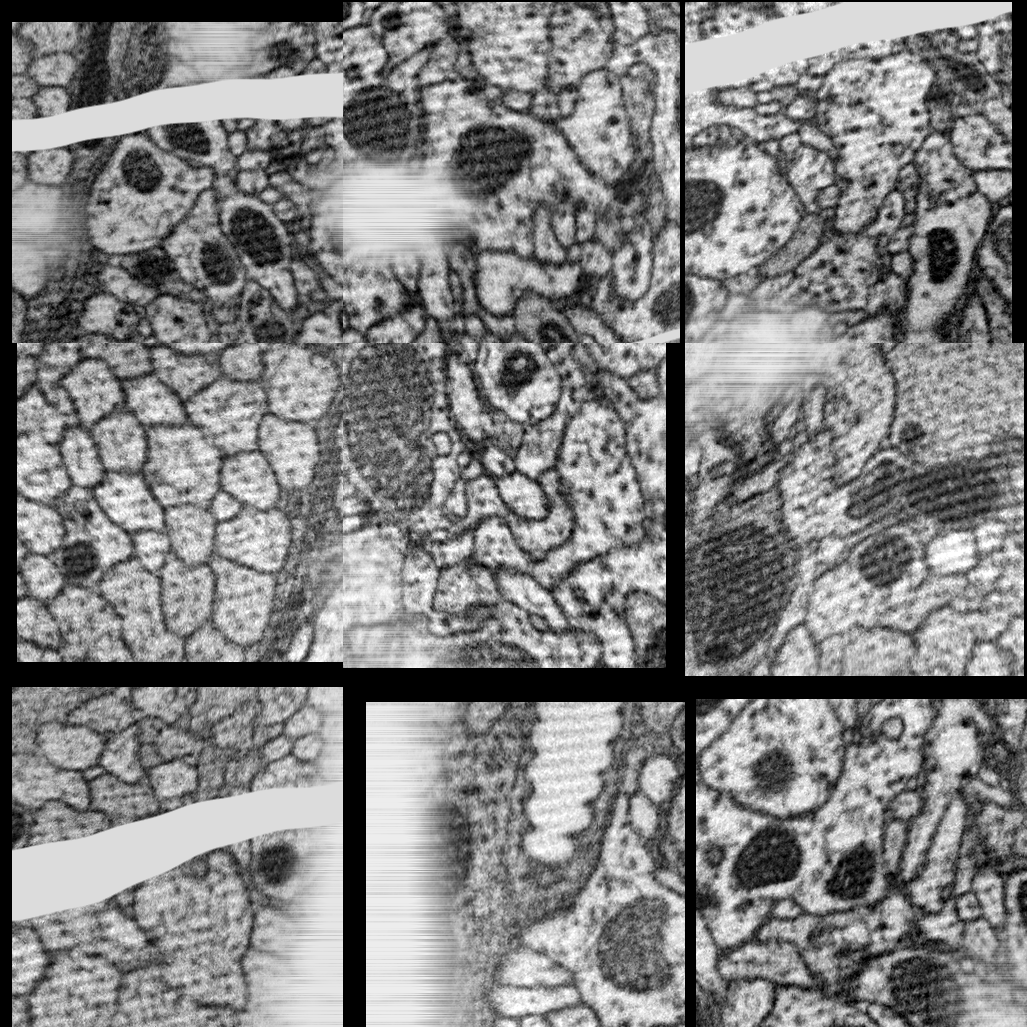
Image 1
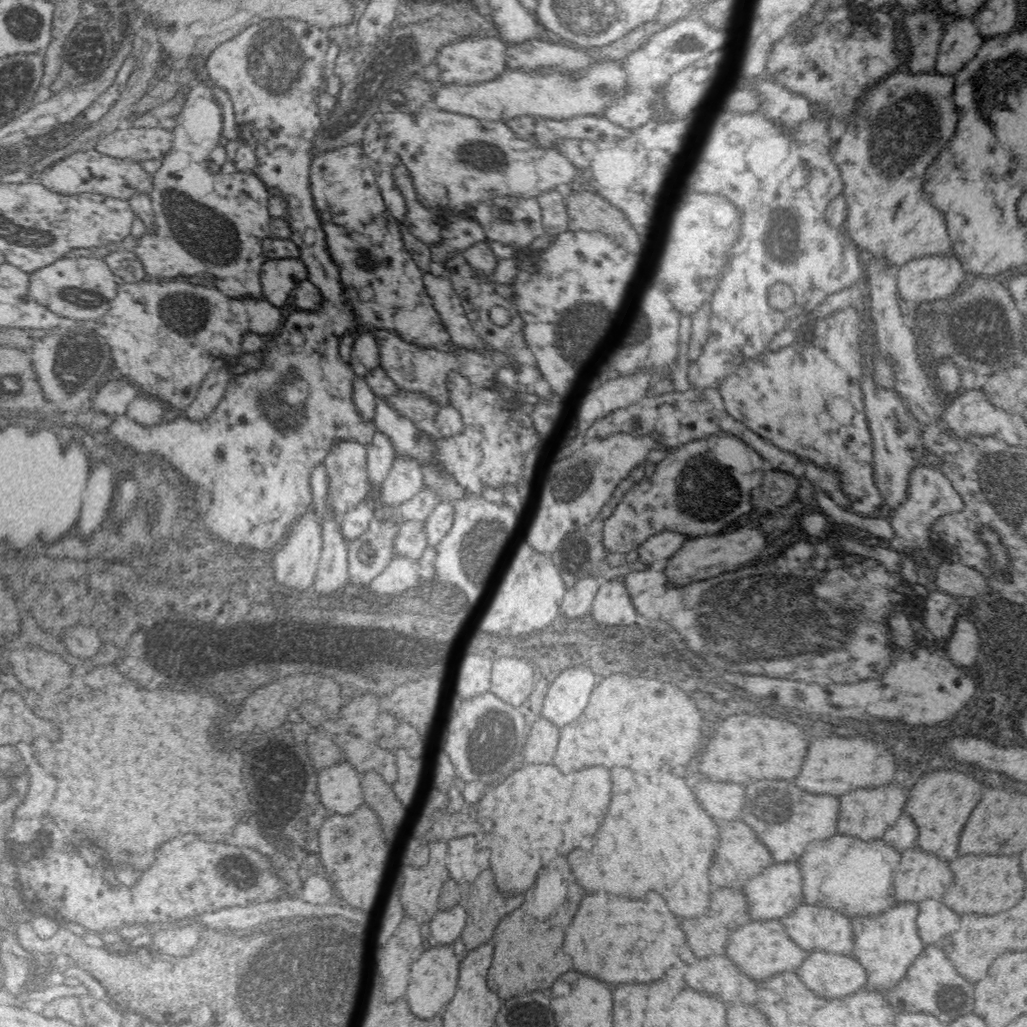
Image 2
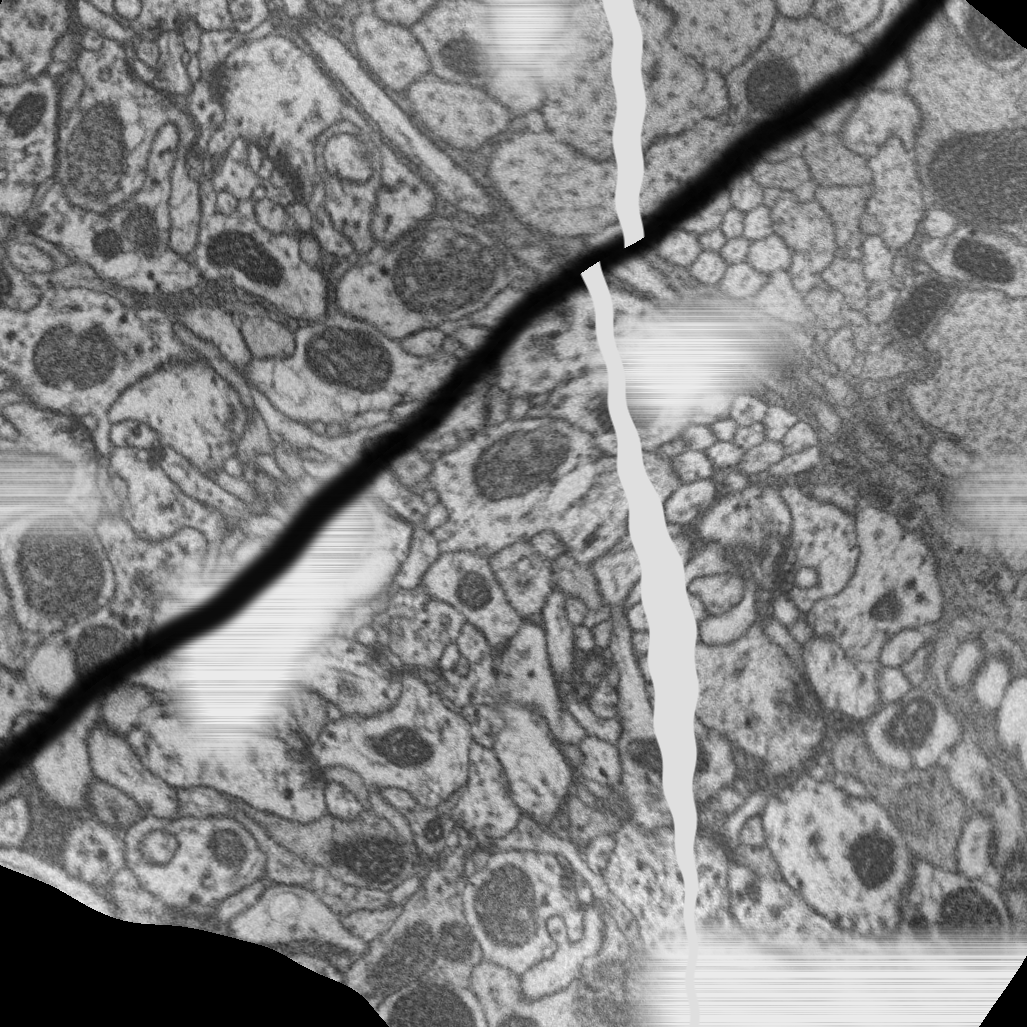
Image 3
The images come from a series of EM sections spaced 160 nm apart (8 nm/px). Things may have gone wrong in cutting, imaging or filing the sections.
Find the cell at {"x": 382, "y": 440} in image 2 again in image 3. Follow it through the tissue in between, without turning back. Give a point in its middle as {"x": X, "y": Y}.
{"x": 688, "y": 500}

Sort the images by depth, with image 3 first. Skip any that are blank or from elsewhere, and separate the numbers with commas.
3, 2, 1

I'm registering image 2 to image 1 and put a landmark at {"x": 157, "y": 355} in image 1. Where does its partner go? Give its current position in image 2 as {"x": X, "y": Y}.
{"x": 726, "y": 871}

